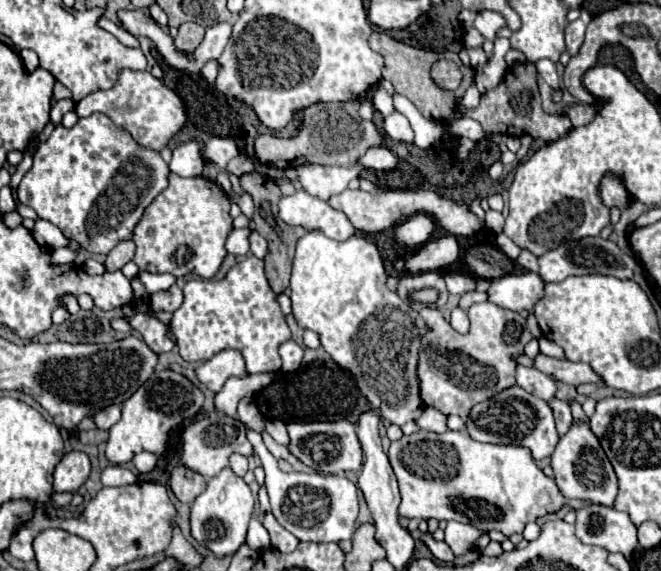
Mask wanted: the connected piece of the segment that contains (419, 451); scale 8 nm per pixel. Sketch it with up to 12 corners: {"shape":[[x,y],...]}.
{"shape":[[416,431],[388,459],[406,519],[504,535],[566,503],[526,447]]}

